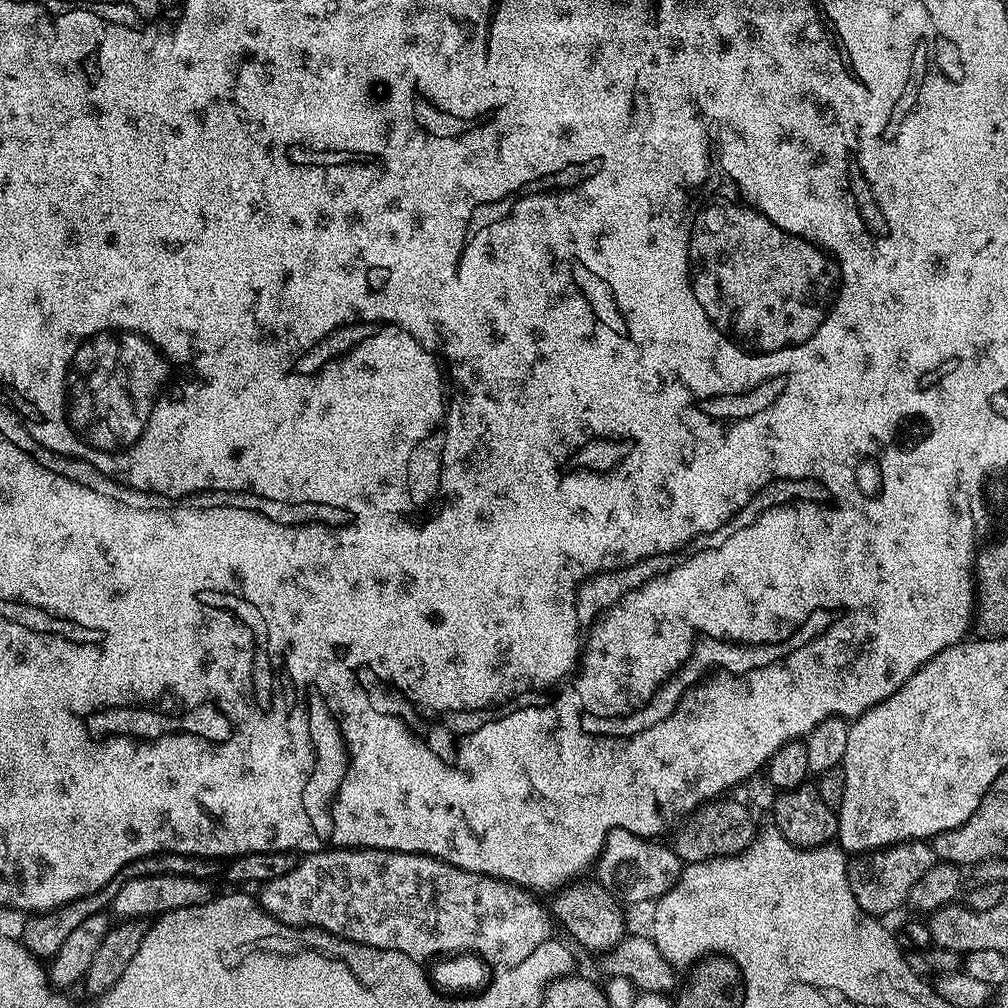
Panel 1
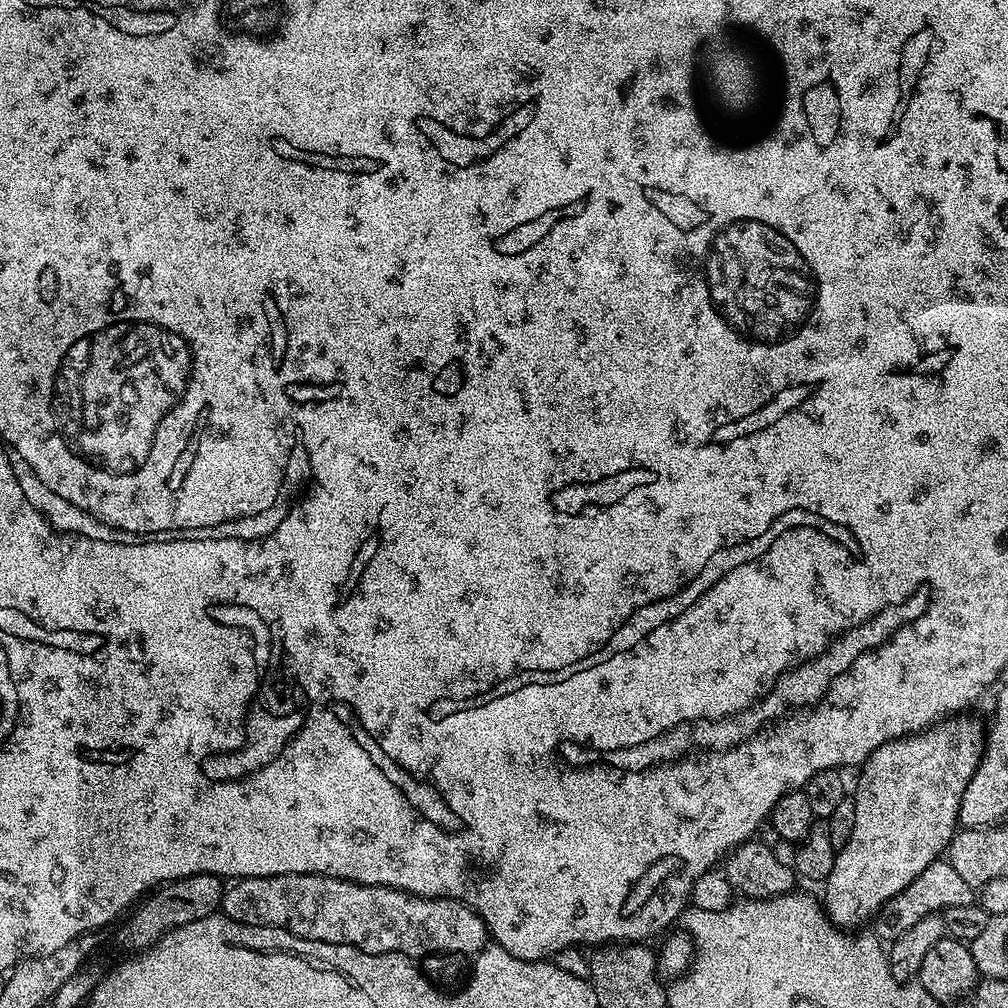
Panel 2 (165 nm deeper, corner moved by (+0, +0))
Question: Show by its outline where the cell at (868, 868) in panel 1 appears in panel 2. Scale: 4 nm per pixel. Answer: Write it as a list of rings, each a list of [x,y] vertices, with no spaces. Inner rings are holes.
[[[947,859],[935,860],[933,864],[926,866],[926,870],[922,870],[922,874],[918,874],[918,878],[914,878],[914,882],[910,882],[910,886],[906,886],[906,890],[902,890],[902,894],[890,898],[890,902],[886,902],[876,913],[875,935],[884,942],[897,940],[902,934],[906,934],[906,930],[910,930],[910,926],[922,922],[922,918],[943,913],[950,906],[966,906],[973,903],[973,900],[974,889],[961,878],[958,870],[954,870],[954,866],[950,866]]]

